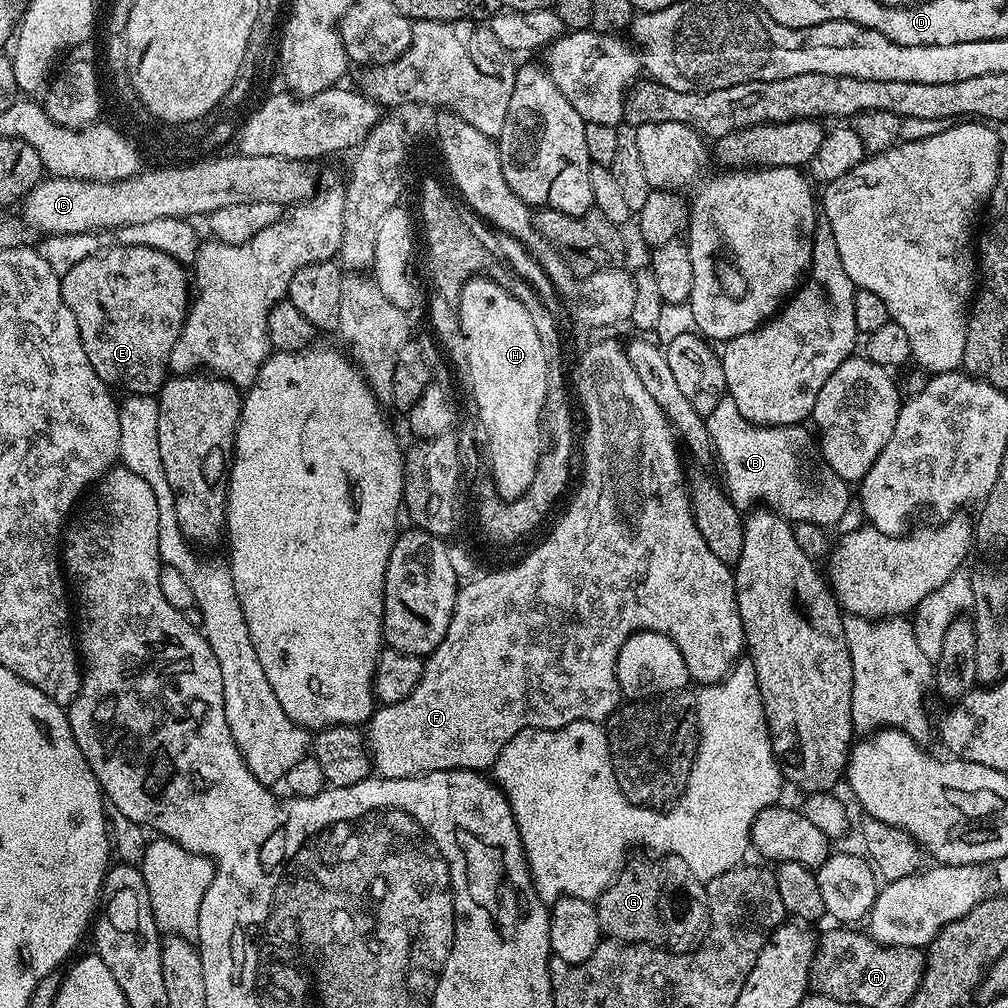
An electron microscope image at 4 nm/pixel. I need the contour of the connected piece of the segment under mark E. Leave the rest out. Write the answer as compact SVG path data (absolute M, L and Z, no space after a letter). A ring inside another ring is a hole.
M113 243L113 248L101 247L93 256L82 258L60 277L60 289L74 322L78 322L78 334L90 358L90 366L113 389L125 388L125 393L152 396L159 393L169 375L168 359L174 342L184 325L190 303L190 276L185 265L170 254L152 248L148 244Z

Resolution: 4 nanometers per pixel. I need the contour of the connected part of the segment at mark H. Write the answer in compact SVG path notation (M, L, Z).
M473 276L471 280L464 281L464 288L460 292L459 314L460 333L464 335L466 348L466 365L470 370L475 396L474 412L480 415L480 424L488 435L486 451L489 454L489 466L494 470L494 492L501 501L511 502L526 494L530 482L534 482L534 470L540 461L540 416L542 420L548 399L546 350L542 350L542 338L526 306L518 304L502 285L487 280L485 276Z

